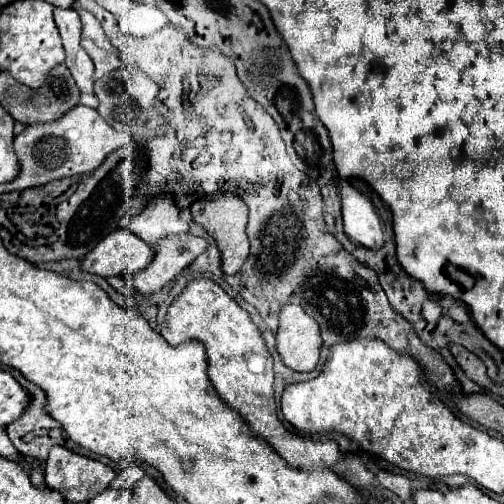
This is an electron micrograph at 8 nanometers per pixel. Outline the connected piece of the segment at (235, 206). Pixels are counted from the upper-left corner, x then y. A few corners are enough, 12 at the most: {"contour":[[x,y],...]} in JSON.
{"contour":[[234,194],[190,206],[192,220],[216,240],[222,270],[246,262],[248,206]]}

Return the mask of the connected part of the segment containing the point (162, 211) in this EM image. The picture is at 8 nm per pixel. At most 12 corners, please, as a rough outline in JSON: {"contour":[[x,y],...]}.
{"contour":[[154,196],[132,218],[148,246],[188,224],[170,196]]}

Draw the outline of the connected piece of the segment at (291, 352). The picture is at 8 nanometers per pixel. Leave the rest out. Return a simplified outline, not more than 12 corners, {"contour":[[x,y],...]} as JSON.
{"contour":[[300,304],[280,312],[276,350],[296,372],[320,360],[320,328]]}

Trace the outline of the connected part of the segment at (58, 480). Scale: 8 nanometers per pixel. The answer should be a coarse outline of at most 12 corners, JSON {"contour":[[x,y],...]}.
{"contour":[[52,446],[46,484],[70,502],[90,502],[114,470]]}

